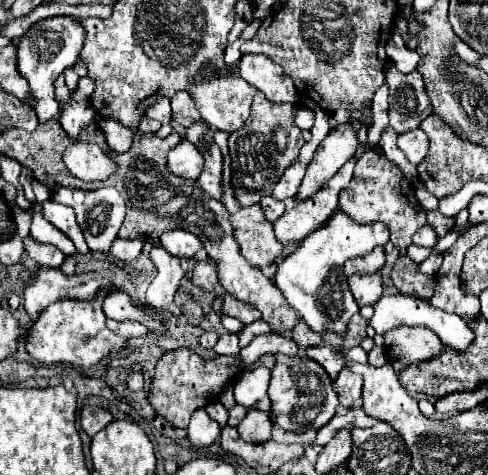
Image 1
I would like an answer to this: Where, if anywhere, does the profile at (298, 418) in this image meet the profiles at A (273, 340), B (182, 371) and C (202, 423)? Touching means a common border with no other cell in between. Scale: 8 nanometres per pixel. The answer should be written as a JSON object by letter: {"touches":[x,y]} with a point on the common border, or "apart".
{"A":{"touches":[286,355]},"B":{"touches":[274,361]},"C":"apart"}

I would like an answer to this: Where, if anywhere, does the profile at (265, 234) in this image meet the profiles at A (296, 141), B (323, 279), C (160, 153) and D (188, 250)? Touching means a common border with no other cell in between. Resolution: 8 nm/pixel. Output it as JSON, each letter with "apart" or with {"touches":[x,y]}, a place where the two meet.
{"A":{"touches":[251,204]},"B":{"touches":[288,255]},"C":{"touches":[239,248]},"D":"apart"}

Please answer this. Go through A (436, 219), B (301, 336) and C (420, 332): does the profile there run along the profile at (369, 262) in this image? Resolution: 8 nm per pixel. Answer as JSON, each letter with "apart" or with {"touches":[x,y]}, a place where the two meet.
{"A":"apart","B":"apart","C":"apart"}

